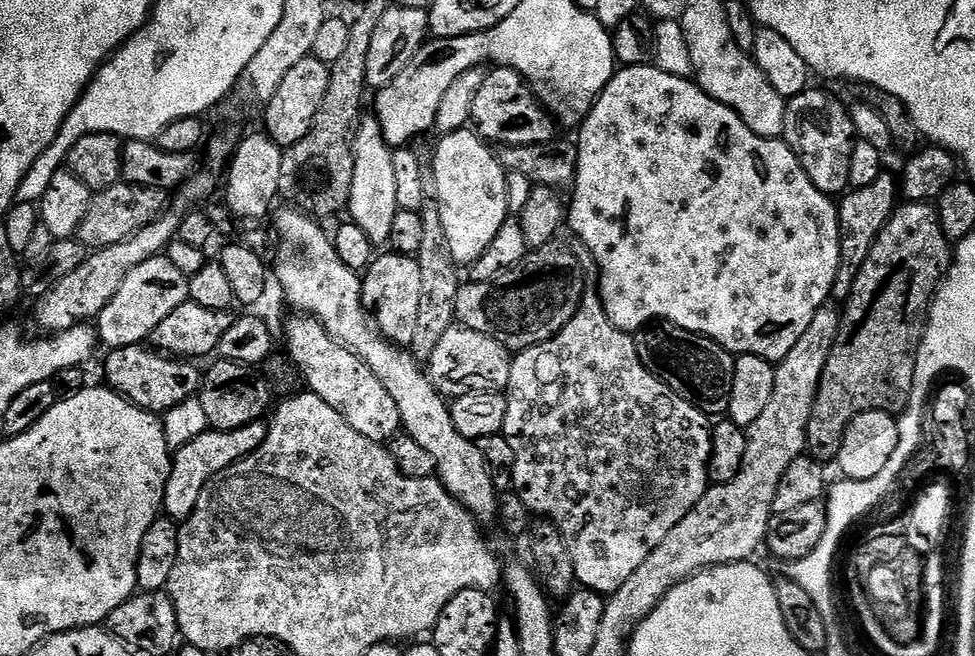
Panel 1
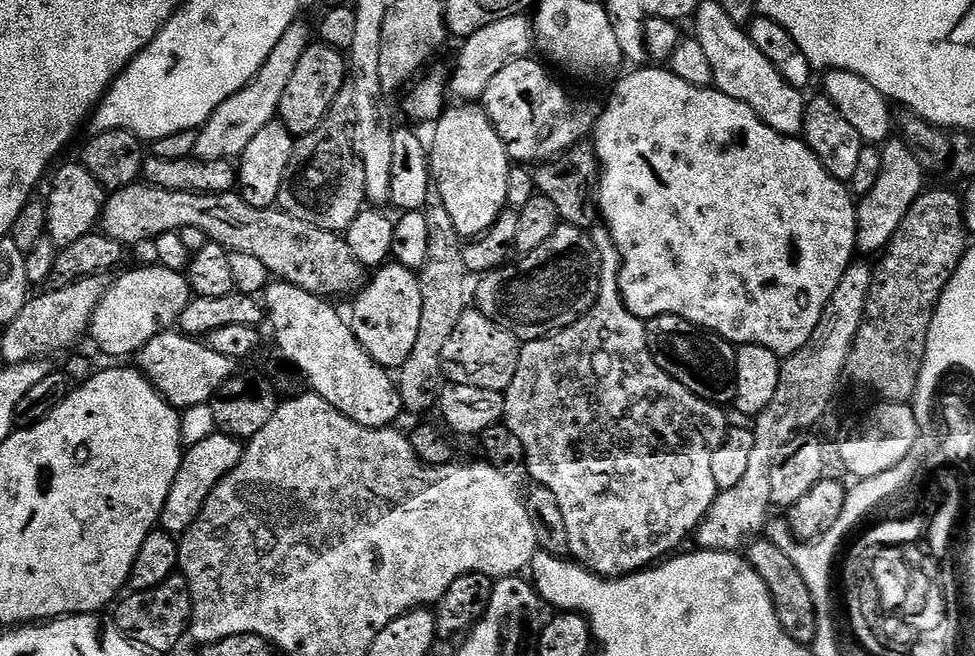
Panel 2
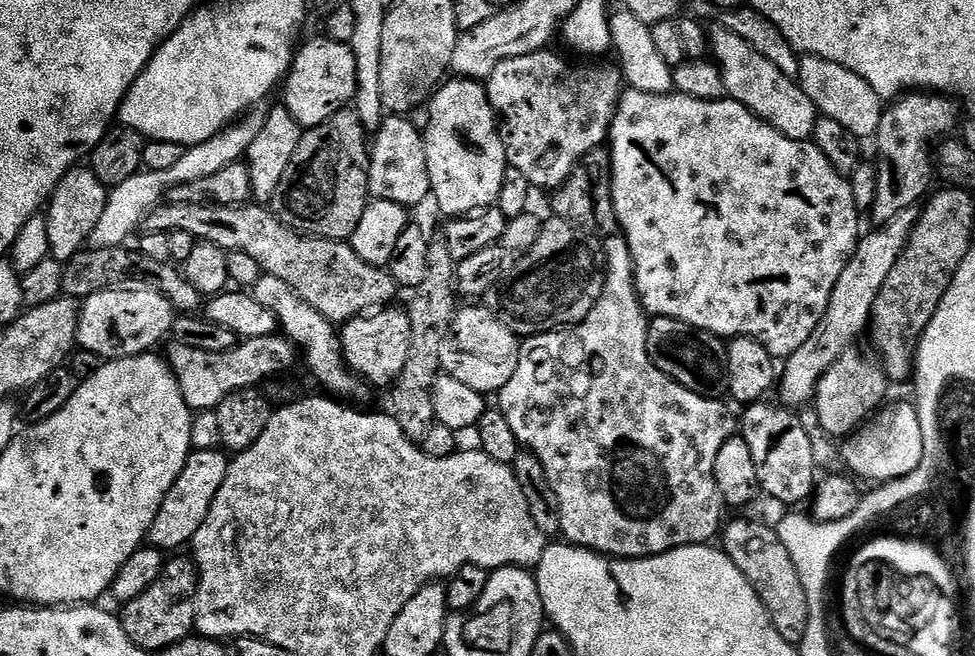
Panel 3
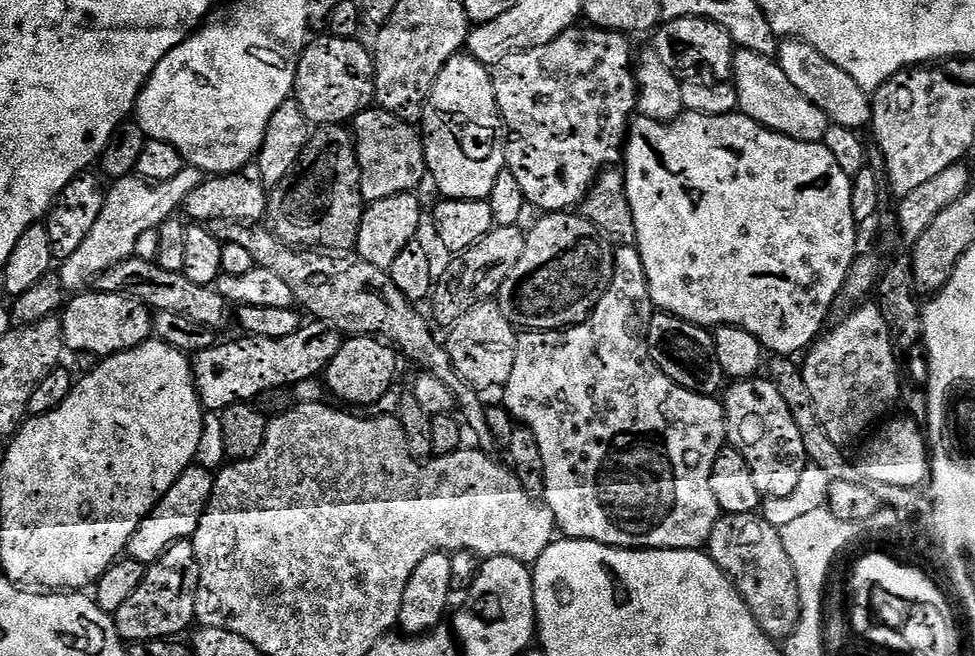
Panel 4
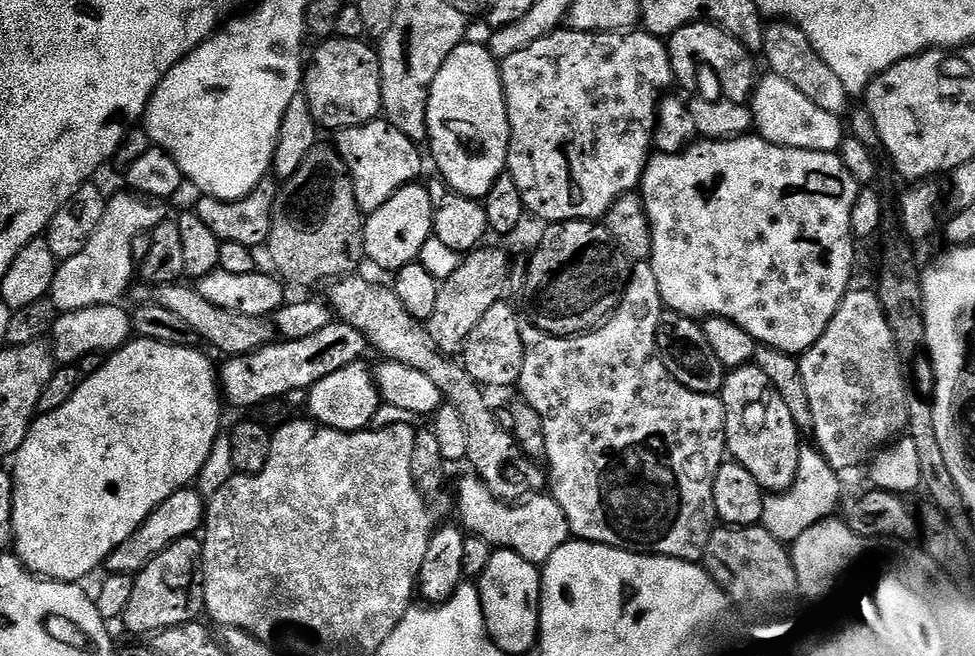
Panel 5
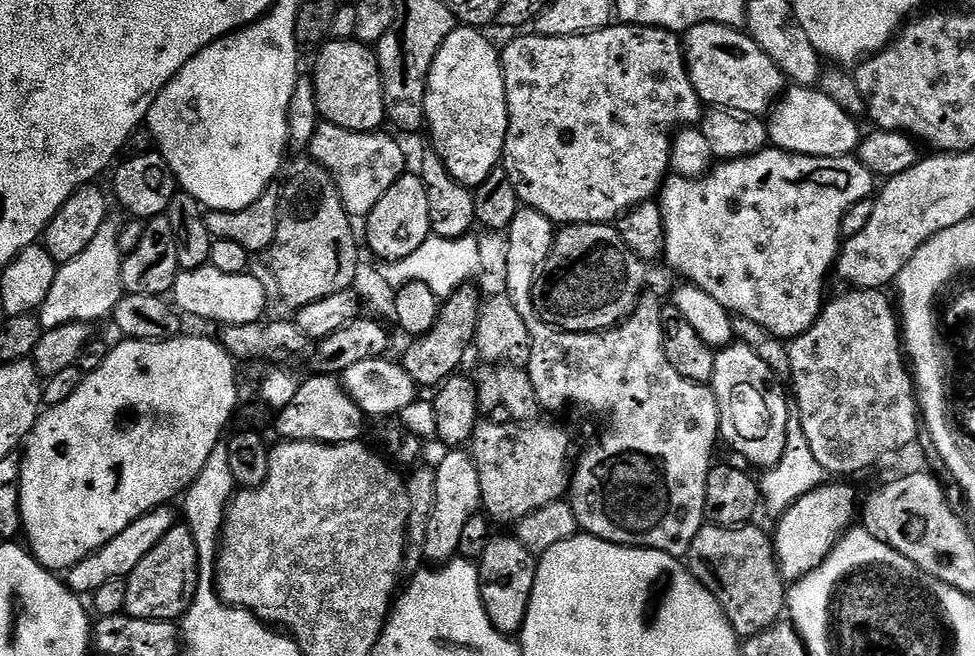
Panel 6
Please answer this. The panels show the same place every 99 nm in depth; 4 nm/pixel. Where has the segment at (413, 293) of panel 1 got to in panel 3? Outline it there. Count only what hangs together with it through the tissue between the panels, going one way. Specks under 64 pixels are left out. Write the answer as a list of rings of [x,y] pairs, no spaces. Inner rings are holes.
[[[385,306],[371,314],[356,316],[339,329],[340,347],[344,350],[344,361],[348,367],[373,389],[387,389],[402,374],[402,366],[406,366],[406,357],[410,354],[410,318],[403,307]]]

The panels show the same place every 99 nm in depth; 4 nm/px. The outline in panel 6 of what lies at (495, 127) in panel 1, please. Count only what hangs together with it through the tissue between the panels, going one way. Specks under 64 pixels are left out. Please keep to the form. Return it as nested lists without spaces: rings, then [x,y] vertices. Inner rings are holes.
[[[613,23],[597,32],[581,36],[550,38],[549,36],[516,36],[500,52],[500,65],[504,71],[506,102],[508,103],[508,133],[504,143],[502,167],[514,186],[521,205],[546,214],[557,226],[569,224],[612,224],[629,208],[653,199],[664,187],[672,162],[672,138],[685,126],[699,125],[702,105],[690,82],[688,67],[684,61],[684,45],[681,37],[664,28],[644,28],[641,24]]]

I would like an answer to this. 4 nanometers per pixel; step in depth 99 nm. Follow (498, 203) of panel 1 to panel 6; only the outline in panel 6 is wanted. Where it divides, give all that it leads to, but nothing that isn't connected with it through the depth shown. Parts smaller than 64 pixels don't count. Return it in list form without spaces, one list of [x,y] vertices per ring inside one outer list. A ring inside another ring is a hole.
[[[457,26],[446,38],[446,42],[442,42],[428,75],[424,107],[426,128],[432,131],[431,147],[435,148],[446,170],[450,170],[456,181],[469,186],[486,182],[489,174],[501,163],[508,133],[508,103],[500,52],[484,35],[479,28]]]

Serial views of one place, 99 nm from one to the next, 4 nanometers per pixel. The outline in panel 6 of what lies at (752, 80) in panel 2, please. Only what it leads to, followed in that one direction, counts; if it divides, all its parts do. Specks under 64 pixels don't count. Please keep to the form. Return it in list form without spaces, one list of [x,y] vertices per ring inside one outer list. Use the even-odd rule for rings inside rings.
[[[789,87],[776,101],[766,123],[769,141],[784,152],[799,156],[851,156],[859,149],[862,139],[862,131],[854,117],[830,102],[830,98],[815,87]]]

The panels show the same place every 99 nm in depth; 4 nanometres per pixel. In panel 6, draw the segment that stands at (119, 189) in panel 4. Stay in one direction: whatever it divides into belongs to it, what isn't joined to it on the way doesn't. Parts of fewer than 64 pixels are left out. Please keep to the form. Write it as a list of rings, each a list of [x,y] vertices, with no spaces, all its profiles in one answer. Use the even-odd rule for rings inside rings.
[[[109,218],[78,258],[57,267],[54,286],[50,286],[50,294],[46,294],[46,302],[42,302],[38,313],[40,324],[46,330],[67,324],[92,326],[95,320],[107,321],[111,317],[126,294],[122,286],[122,257],[118,250],[121,227],[121,221]]]

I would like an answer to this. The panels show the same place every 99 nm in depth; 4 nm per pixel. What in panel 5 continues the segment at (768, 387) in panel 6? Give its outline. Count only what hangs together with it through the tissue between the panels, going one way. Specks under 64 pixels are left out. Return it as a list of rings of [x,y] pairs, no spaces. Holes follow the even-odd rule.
[[[755,366],[733,368],[725,375],[724,387],[720,389],[718,395],[726,410],[727,451],[731,459],[746,470],[750,470],[750,474],[754,474],[760,487],[769,493],[783,492],[789,488],[798,472],[802,433],[796,427],[786,402],[782,402],[782,394],[778,394],[778,390],[772,388],[770,378],[766,378],[766,374],[762,374],[762,370]]]

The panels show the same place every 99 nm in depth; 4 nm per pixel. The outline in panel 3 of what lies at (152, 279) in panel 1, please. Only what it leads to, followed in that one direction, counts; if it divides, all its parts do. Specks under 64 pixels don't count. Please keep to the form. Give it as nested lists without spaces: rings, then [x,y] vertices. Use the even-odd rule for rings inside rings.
[[[128,286],[123,290],[120,288],[108,288],[105,292],[99,292],[98,294],[90,294],[89,296],[83,297],[82,303],[80,304],[80,317],[78,318],[78,334],[76,335],[76,343],[80,348],[85,348],[86,350],[90,350],[94,354],[98,354],[100,356],[101,361],[107,362],[110,360],[120,360],[124,356],[143,356],[145,354],[151,353],[153,351],[152,348],[156,343],[159,342],[163,336],[167,337],[169,333],[172,331],[172,322],[174,319],[174,309],[165,296],[162,294],[158,294],[154,290],[150,290],[149,288],[142,288],[139,286]]]

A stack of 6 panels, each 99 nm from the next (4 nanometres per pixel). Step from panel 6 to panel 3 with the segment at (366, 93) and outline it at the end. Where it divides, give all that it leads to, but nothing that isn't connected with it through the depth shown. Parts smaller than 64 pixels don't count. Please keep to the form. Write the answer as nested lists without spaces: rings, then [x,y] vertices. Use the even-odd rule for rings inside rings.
[[[327,38],[312,40],[309,44],[301,43],[292,57],[292,67],[288,69],[282,84],[282,107],[292,115],[294,122],[300,124],[301,129],[307,130],[349,107],[355,101],[357,86],[358,62],[354,62],[349,45]]]

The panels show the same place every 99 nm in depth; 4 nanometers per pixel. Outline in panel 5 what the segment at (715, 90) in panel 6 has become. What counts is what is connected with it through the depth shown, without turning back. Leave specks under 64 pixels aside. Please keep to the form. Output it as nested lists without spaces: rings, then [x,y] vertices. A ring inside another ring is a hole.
[[[707,22],[687,24],[667,37],[666,43],[675,83],[681,84],[686,91],[693,91],[692,93],[697,91],[696,75],[699,74],[700,67],[709,68],[716,75],[716,80],[720,83],[719,95],[725,100],[733,100],[735,104],[745,103],[756,89],[757,57],[748,51],[741,40],[735,40],[729,32],[725,32],[717,24]]]

